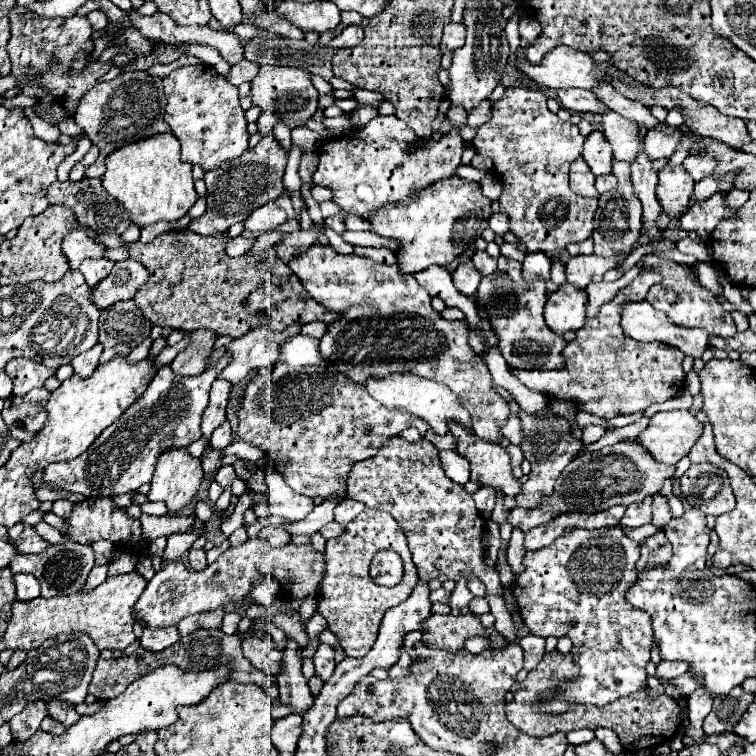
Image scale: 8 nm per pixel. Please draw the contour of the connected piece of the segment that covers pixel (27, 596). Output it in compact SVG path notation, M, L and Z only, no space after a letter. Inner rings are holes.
M15 574L15 584L17 584L17 600L35 600L39 596L39 582L31 574Z

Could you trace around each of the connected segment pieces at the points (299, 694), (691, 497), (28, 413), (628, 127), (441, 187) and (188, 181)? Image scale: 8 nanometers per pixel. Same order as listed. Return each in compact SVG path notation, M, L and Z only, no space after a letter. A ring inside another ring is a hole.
M291 638L287 640L285 652L283 652L283 668L279 670L277 684L281 692L281 704L293 706L297 714L303 714L313 704L313 696L309 692L307 680L301 674L299 644Z
M691 464L681 478L683 498L711 516L721 516L735 508L735 496L727 474L713 464Z
M33 388L27 396L11 396L5 400L1 416L7 422L13 438L21 442L35 438L35 432L39 432L39 428L43 428L43 424L47 422L45 404L49 396L51 392L47 392L45 388Z
M605 112L601 124L607 142L613 146L613 156L631 164L639 150L639 126L615 112Z
M453 176L439 180L439 184L431 184L431 188L425 188L423 192L415 192L415 196L409 196L407 200L383 204L383 208L371 212L367 222L371 224L371 232L377 236L391 238L401 244L401 248L395 250L399 256L399 270L405 274L415 274L433 264L451 264L487 228L489 216L491 200L483 196L481 186L477 182Z
M171 132L153 138L143 138L139 142L131 142L123 148L117 148L105 158L105 166L107 170L101 178L105 190L113 198L123 202L123 206L131 212L133 224L137 224L139 228L155 224L159 220L171 222L183 218L197 200L191 176L193 164L181 162L179 140L175 140Z

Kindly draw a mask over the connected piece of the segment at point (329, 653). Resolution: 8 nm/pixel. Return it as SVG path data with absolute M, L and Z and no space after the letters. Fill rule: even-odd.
M319 644L313 664L315 664L315 674L321 678L321 682L327 682L327 678L331 678L331 672L335 670L335 650L327 644Z

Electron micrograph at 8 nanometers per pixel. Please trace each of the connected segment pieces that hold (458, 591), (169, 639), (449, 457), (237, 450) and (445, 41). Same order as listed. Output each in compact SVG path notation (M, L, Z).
M463 578L463 580L457 582L457 586L455 586L455 590L453 590L453 596L451 596L451 600L449 600L449 606L451 606L451 608L465 608L465 606L471 602L471 598L473 598L473 594L469 592L467 580Z
M167 626L167 628L157 628L157 630L145 628L139 642L141 642L141 646L147 648L147 650L161 652L161 650L173 646L173 644L179 642L179 640L181 640L181 634L179 634L177 626Z
M443 450L441 452L441 466L443 466L447 478L451 478L455 484L467 484L469 482L469 476L471 476L469 464L457 452Z
M240 441L233 443L227 446L227 448L221 450L222 457L231 454L237 454L240 459L255 462L255 464L257 464L259 468L266 467L265 454L261 450L247 442Z
M449 22L443 30L443 38L441 38L441 54L445 52L453 52L457 48L461 48L465 44L465 26L459 22Z

